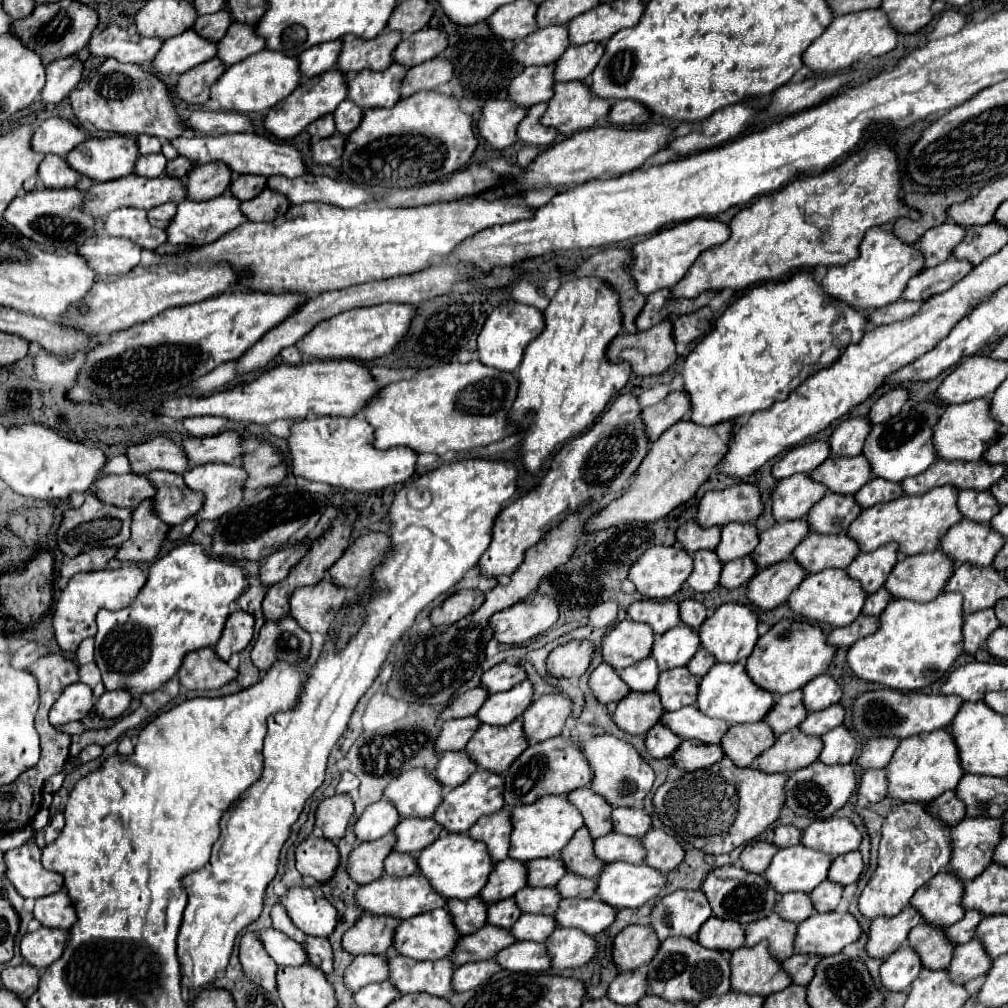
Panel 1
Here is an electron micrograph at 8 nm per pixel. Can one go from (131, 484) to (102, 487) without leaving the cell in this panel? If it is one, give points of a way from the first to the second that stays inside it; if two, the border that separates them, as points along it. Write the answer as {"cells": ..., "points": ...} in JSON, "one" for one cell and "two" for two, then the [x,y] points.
{"cells":"one","points":[[116,481]]}

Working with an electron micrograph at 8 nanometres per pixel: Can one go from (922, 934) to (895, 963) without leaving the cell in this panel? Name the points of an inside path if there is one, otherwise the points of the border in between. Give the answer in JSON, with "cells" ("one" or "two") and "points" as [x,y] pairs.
{"cells":"two","points":[[907,943],[912,948],[914,948],[916,952],[918,952],[920,958],[922,959],[923,967]]}

